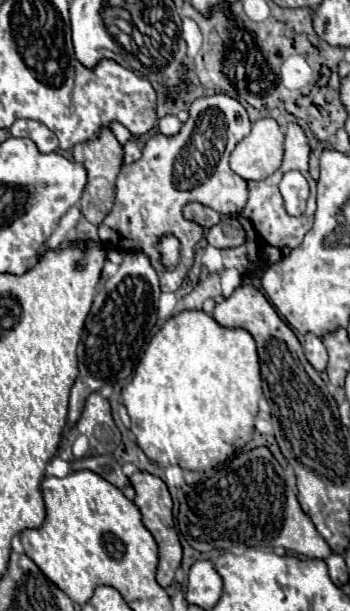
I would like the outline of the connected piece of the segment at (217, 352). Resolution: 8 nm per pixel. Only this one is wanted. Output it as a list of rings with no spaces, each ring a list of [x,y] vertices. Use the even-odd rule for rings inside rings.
[[[184,310],[176,316],[172,316],[160,332],[156,332],[156,336],[150,340],[132,380],[122,388],[122,404],[126,406],[128,410],[128,416],[132,420],[132,434],[136,436],[136,442],[138,446],[142,448],[142,452],[150,458],[150,462],[154,464],[162,464],[162,466],[170,466],[170,464],[178,464],[180,468],[184,470],[194,470],[194,472],[206,472],[206,470],[212,470],[214,466],[218,466],[220,462],[224,462],[226,458],[230,458],[232,454],[236,454],[242,446],[246,446],[250,440],[252,440],[252,434],[255,434],[255,424],[257,421],[261,421],[263,426],[269,427],[274,431],[271,417],[270,402],[264,396],[262,390],[262,378],[260,378],[260,362],[258,362],[258,352],[256,352],[256,342],[254,338],[242,330],[242,328],[224,328],[220,326],[210,314],[202,312],[202,310]]]

